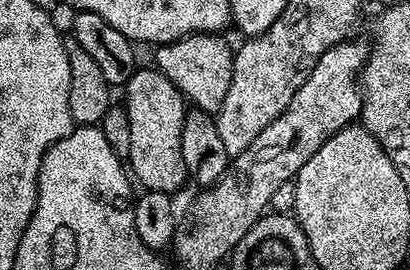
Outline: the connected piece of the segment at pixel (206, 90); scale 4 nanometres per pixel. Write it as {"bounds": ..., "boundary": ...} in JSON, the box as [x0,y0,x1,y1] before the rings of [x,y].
{"bounds":[155,32,234,114],"boundary":[[[195,32],[184,36],[182,40],[172,40],[156,49],[155,67],[162,72],[181,91],[182,96],[194,109],[215,114],[227,98],[227,89],[231,86],[233,73],[234,45],[224,40],[224,35],[211,32]]]}

